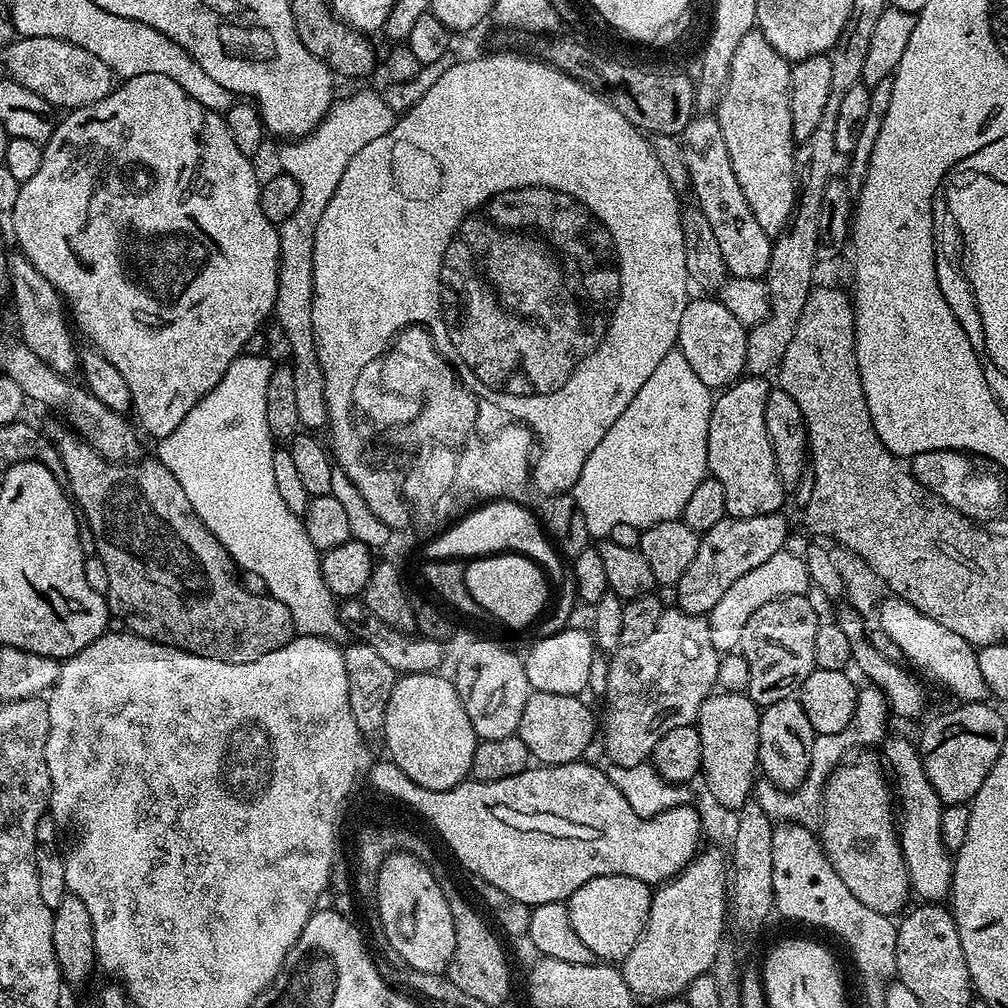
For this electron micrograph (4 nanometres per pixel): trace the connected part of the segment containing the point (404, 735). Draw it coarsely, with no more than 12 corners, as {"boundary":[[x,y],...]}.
{"boundary":[[444,674],[397,679],[387,755],[418,786],[469,779],[478,737]]}

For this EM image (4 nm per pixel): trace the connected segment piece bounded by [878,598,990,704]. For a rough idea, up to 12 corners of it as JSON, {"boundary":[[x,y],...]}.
{"boundary":[[895,598],[878,626],[957,701],[989,699],[977,649]]}

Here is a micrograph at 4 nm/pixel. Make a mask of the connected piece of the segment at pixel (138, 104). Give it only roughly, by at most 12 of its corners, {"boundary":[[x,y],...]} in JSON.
{"boundary":[[127,77],[43,141],[16,246],[172,434],[273,315],[221,113]]}

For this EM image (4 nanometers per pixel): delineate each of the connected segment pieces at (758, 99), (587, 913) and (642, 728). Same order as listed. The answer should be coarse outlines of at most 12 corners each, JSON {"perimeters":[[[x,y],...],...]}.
{"perimeters":[[[759,30],[714,115],[766,235],[796,205],[792,64]],[[590,878],[568,897],[578,938],[600,962],[634,950],[653,889]],[[665,607],[609,659],[602,740],[641,767],[695,725],[722,654],[704,616]]]}

